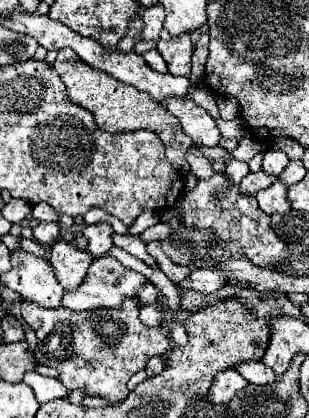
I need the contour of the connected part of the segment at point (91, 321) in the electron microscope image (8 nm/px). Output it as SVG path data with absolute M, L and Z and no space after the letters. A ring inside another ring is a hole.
M125 298L121 308L95 308L75 312L69 308L43 308L35 302L21 302L23 320L37 334L35 360L59 370L59 380L69 388L85 388L109 402L127 398L127 380L145 368L153 356L163 356L171 348L169 330L163 326L145 328L139 320L139 298Z

